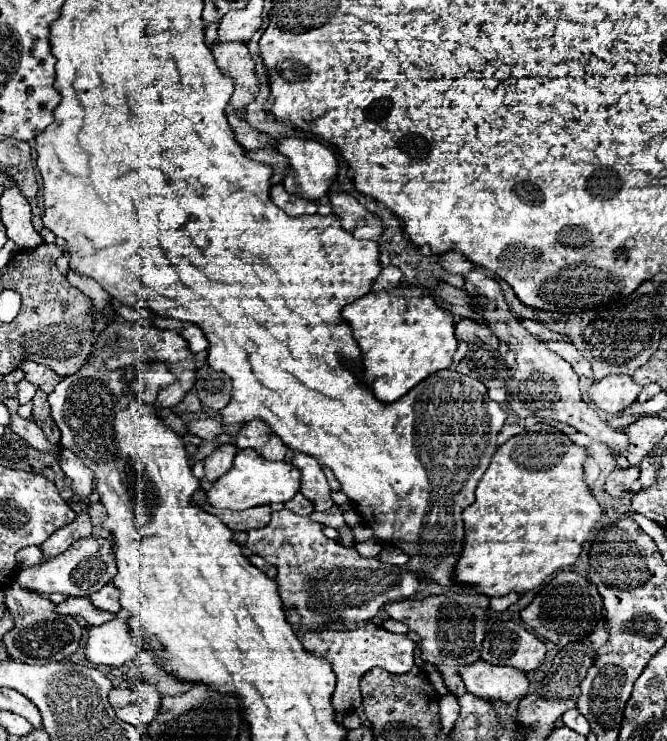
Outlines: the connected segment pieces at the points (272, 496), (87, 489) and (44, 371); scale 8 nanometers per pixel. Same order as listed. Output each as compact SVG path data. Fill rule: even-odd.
M242 449L238 451L232 469L214 481L208 489L208 503L222 509L248 509L256 505L270 505L270 503L286 503L290 501L300 487L300 471L292 467L290 461L268 461L260 459L256 451Z
M62 449L62 471L72 479L72 491L82 507L88 505L88 497L92 495L92 471L76 457L70 449Z
M22 361L20 363L20 369L26 373L26 379L40 391L44 393L52 393L56 383L62 381L60 375L56 375L50 367L46 365L40 365L40 363L34 363L34 361Z

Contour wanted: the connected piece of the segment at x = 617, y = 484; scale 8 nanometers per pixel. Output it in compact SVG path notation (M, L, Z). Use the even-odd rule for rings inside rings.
M628 467L628 469L614 469L608 479L606 479L606 493L612 497L628 497L632 495L632 487L638 481L640 469L638 467Z

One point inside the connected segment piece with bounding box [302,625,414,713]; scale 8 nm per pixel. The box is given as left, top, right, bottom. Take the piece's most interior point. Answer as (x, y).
(351, 652)

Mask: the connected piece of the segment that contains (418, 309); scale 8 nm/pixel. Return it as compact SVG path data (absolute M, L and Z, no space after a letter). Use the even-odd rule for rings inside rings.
M402 283L394 289L370 291L346 305L342 317L352 327L354 339L362 349L362 375L384 403L400 399L428 375L452 365L458 347L454 315L436 307L426 287Z

